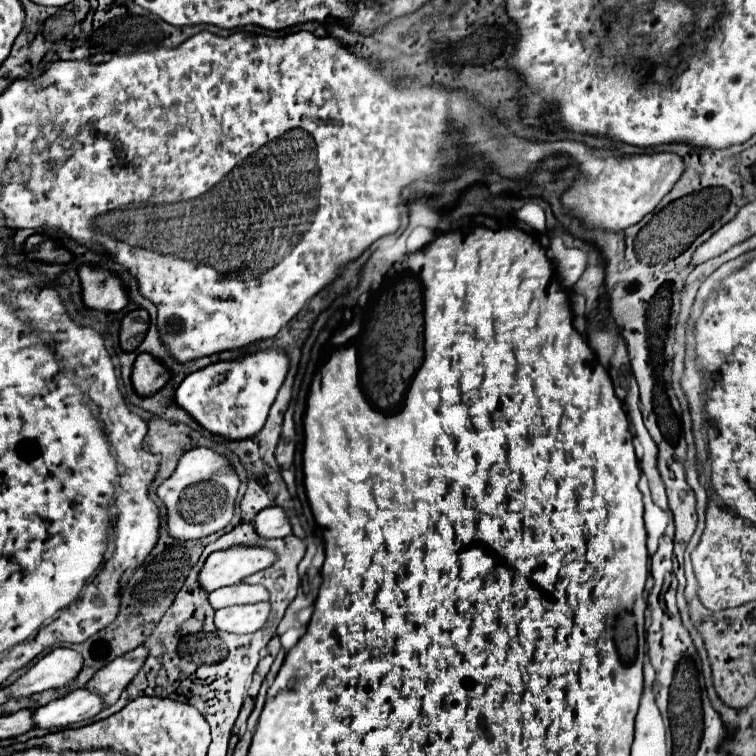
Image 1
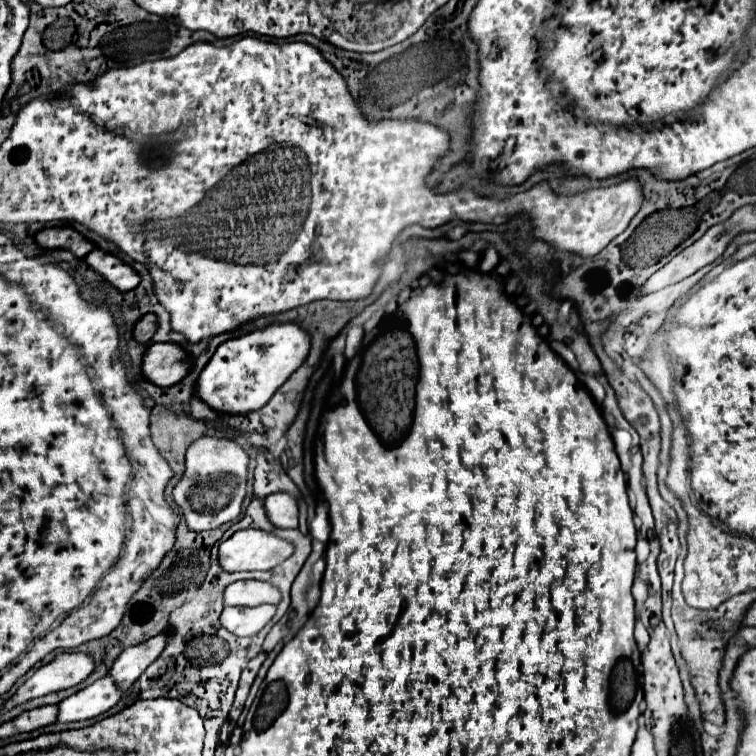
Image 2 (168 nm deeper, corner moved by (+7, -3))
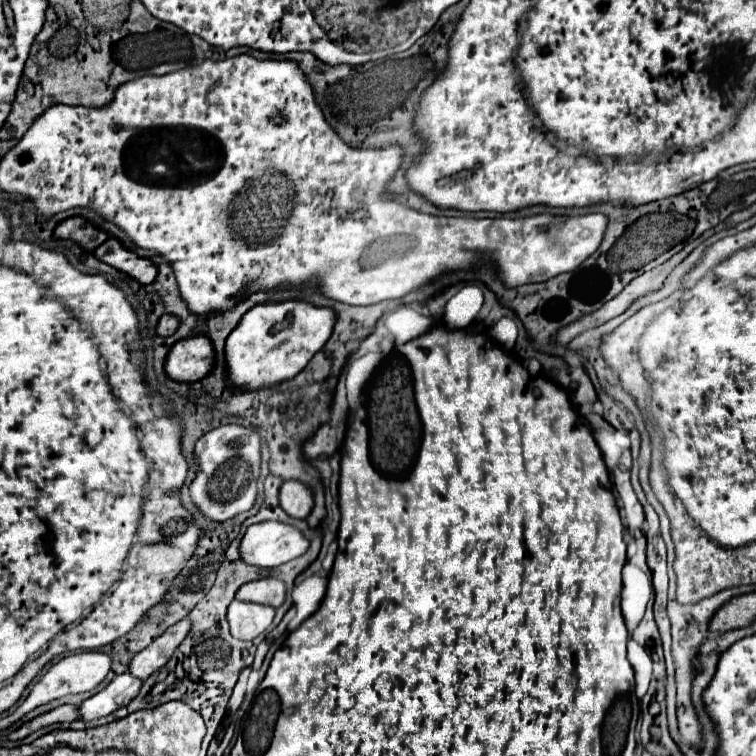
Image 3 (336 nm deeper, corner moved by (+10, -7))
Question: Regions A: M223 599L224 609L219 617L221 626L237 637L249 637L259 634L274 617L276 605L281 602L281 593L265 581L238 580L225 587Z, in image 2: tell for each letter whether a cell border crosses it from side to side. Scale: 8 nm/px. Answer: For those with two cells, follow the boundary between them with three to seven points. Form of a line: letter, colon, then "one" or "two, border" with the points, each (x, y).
A: two, border (224, 606), (256, 606), (263, 603), (272, 603), (275, 606)

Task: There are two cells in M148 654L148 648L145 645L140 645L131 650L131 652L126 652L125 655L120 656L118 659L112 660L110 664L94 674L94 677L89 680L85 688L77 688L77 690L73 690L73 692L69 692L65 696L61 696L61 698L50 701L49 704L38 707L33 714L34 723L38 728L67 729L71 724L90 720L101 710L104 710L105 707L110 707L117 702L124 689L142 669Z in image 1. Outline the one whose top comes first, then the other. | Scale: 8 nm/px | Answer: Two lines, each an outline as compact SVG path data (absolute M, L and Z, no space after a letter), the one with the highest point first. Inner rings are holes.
M145 645L137 646L96 672L85 687L97 690L99 696L105 700L105 707L114 705L124 689L138 675L148 654L149 650Z
M77 688L49 704L38 707L34 711L33 720L38 728L67 729L71 724L90 720L104 709L105 700L99 696L97 690Z

